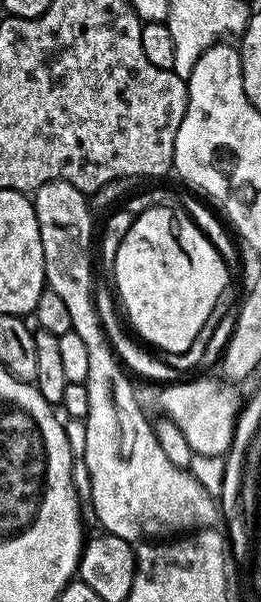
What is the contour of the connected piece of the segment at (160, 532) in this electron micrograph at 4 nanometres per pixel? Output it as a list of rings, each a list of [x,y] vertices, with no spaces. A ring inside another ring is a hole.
[[[51,181],[36,190],[34,194],[34,204],[36,206],[36,214],[38,215],[38,231],[42,235],[42,255],[44,256],[44,280],[47,288],[54,290],[62,300],[66,303],[66,308],[70,310],[70,323],[72,331],[78,334],[79,338],[86,343],[87,354],[89,355],[89,375],[84,381],[84,387],[88,395],[88,411],[83,419],[86,429],[86,449],[82,462],[89,468],[90,487],[93,489],[93,497],[90,502],[90,509],[96,512],[96,517],[100,520],[100,529],[106,533],[113,533],[122,539],[126,539],[129,543],[140,543],[145,539],[168,539],[173,535],[184,535],[193,528],[192,521],[197,521],[197,526],[212,527],[218,521],[218,501],[215,496],[212,496],[203,489],[202,484],[189,472],[188,469],[179,469],[174,467],[174,463],[170,463],[170,459],[166,459],[166,455],[162,451],[162,447],[158,447],[158,439],[155,428],[148,421],[136,399],[136,393],[130,382],[124,378],[125,370],[122,368],[120,358],[116,356],[116,352],[112,345],[109,344],[109,339],[105,334],[104,326],[101,325],[100,317],[96,313],[95,303],[93,301],[94,278],[92,279],[92,261],[94,265],[94,241],[92,245],[92,213],[88,210],[89,198],[82,191],[78,191],[78,187],[74,187],[65,181]]]

